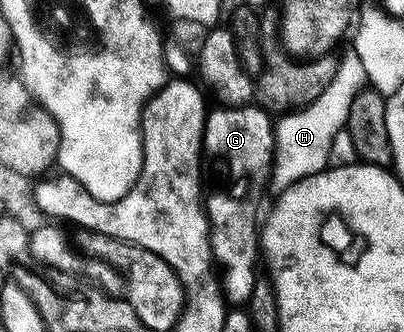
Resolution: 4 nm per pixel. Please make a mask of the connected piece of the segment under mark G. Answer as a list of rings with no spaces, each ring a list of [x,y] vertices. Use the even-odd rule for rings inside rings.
[[[253,104],[241,107],[218,107],[206,118],[206,134],[202,136],[204,150],[204,208],[210,223],[210,252],[220,270],[222,292],[229,304],[242,307],[254,290],[254,264],[260,261],[260,213],[258,204],[262,192],[268,189],[270,166],[274,164],[274,125],[271,114]]]

